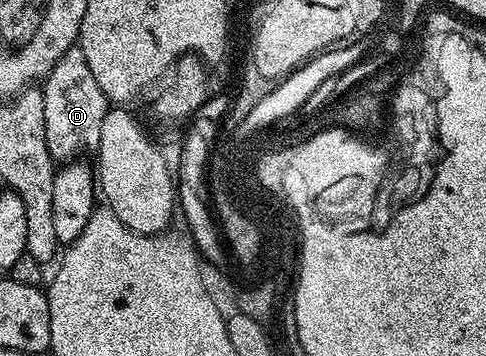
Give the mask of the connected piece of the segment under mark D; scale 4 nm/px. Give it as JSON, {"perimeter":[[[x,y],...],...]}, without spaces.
{"perimeter":[[[73,46],[64,53],[59,63],[52,68],[42,87],[44,95],[44,131],[48,153],[58,162],[78,158],[79,153],[96,152],[99,143],[99,131],[103,119],[109,113],[111,103],[105,95],[95,75],[87,66],[87,59],[78,46]]]}

